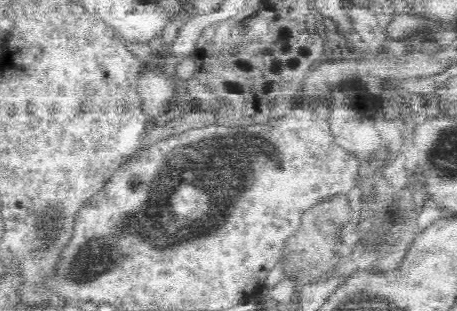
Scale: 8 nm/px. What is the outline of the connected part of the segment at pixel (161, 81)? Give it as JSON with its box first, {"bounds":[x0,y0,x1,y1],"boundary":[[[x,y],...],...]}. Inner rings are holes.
{"bounds":[138,72,179,118],"boundary":[[[148,72],[138,80],[138,96],[142,98],[144,112],[150,114],[150,118],[162,115],[170,108],[170,102],[179,96],[176,92],[176,82],[178,78],[172,78],[164,72]]]}

